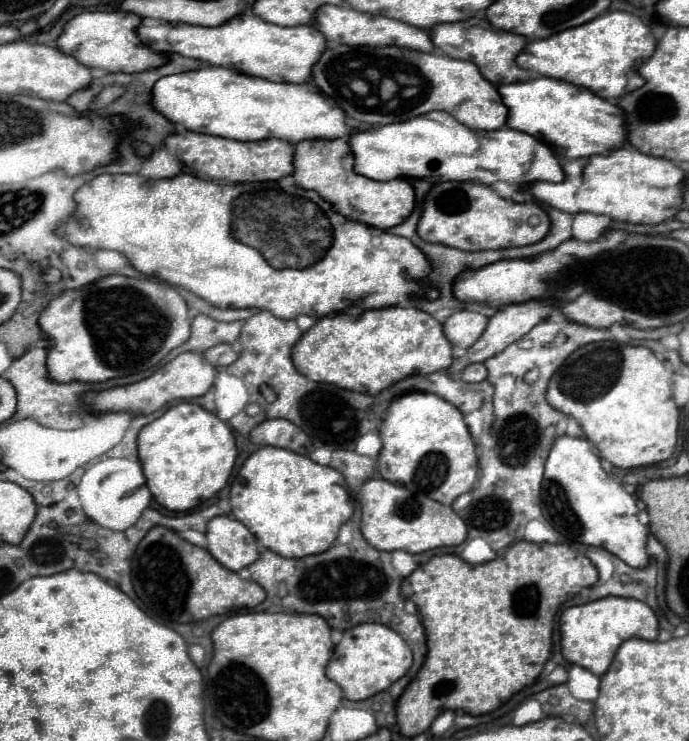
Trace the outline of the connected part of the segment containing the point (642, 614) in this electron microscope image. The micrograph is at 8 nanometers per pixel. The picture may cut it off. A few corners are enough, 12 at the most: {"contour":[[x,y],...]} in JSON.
{"contour":[[603,597],[561,615],[567,663],[603,675],[631,637],[657,639],[653,609]]}

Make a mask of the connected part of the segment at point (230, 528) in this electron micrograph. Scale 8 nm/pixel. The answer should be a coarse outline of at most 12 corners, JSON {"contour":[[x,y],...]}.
{"contour":[[237,519],[207,525],[207,551],[229,571],[259,557],[257,539]]}

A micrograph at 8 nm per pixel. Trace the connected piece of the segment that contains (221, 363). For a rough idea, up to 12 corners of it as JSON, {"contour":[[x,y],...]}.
{"contour":[[219,345],[203,353],[215,367],[227,367],[239,357],[231,345]]}

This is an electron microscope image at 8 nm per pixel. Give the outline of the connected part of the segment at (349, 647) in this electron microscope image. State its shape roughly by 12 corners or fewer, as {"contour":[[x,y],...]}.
{"contour":[[381,623],[343,631],[327,677],[345,699],[389,689],[411,649]]}

